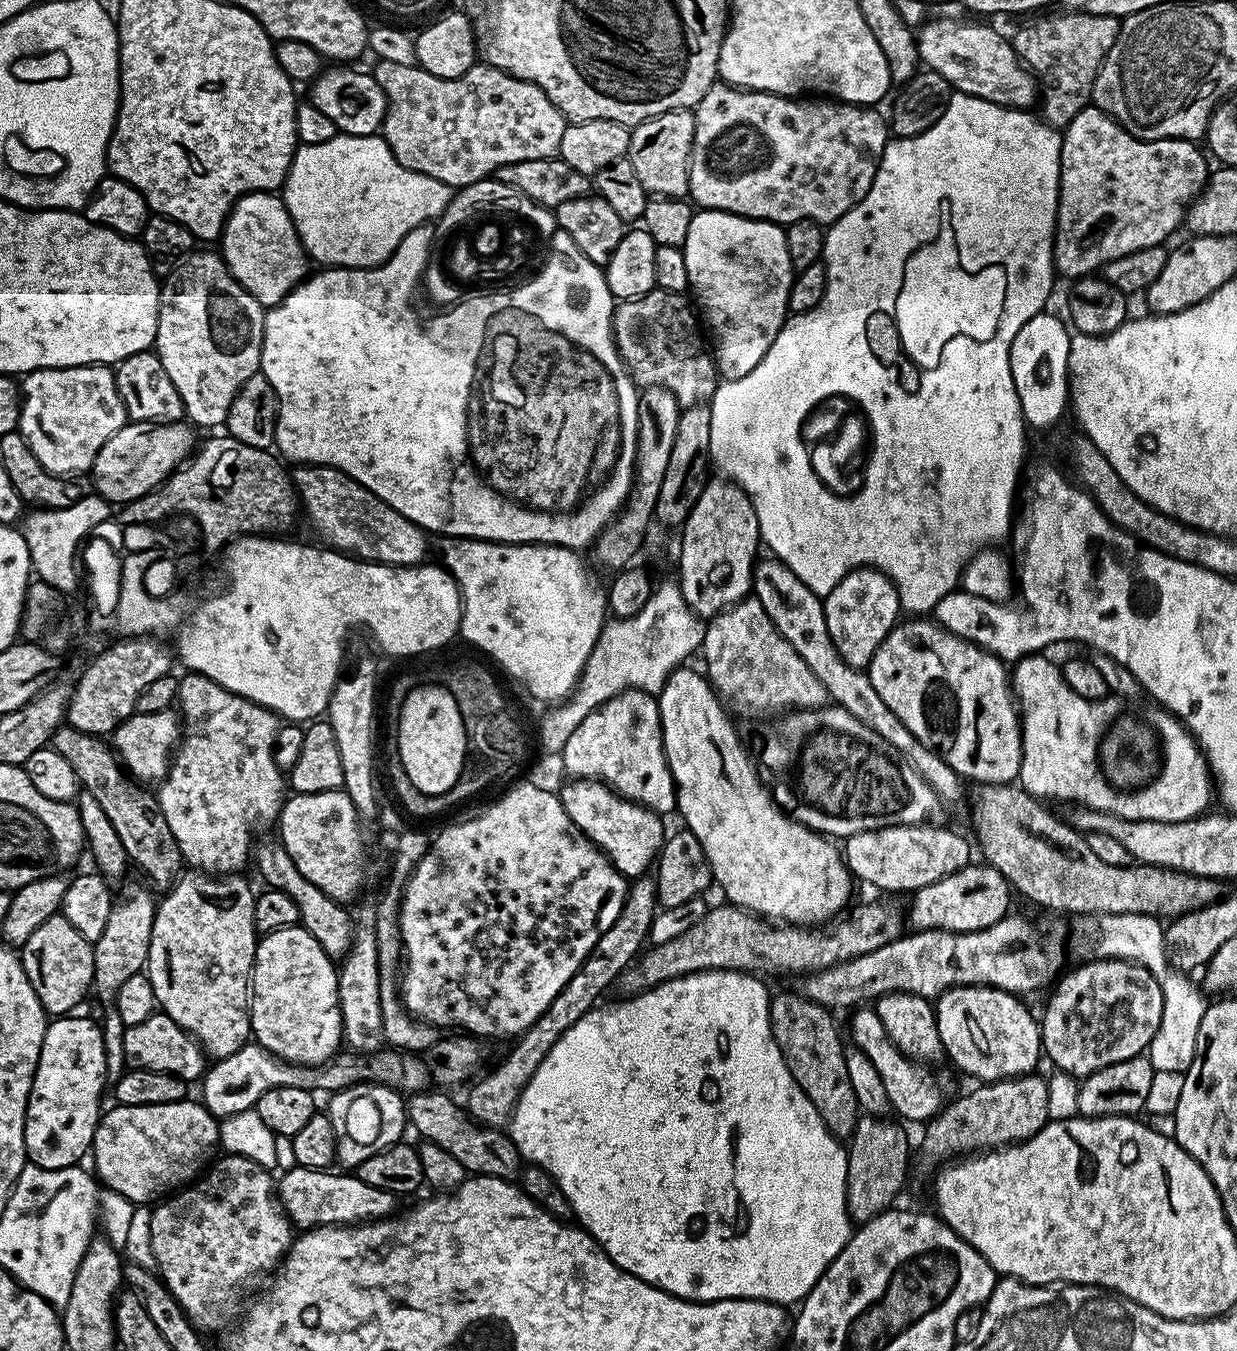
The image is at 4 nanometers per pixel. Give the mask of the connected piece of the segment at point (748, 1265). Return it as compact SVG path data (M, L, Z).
M727 970L695 972L689 976L679 976L673 980L662 982L657 988L650 988L647 992L637 996L617 999L615 1001L617 1004L608 1004L605 1008L603 1006L591 1008L586 1015L578 1018L578 1022L574 1022L574 1026L570 1026L570 1030L566 1030L566 1034L562 1034L562 1038L558 1038L558 1042L554 1042L554 1046L550 1046L550 1052L546 1054L546 1058L542 1058L538 1070L534 1070L534 1074L526 1082L516 1103L516 1109L512 1111L511 1121L506 1128L508 1136L511 1137L516 1149L520 1151L521 1157L528 1164L536 1164L539 1168L545 1168L554 1178L554 1182L558 1182L558 1186L562 1186L562 1194L566 1194L568 1204L572 1208L579 1227L600 1243L604 1253L616 1265L630 1274L634 1274L634 1278L642 1278L642 1282L655 1284L656 1287L666 1290L671 1296L677 1296L683 1300L697 1302L768 1300L771 1304L781 1306L789 1306L788 1304L792 1303L795 1305L807 1296L808 1291L818 1282L818 1278L822 1278L822 1274L828 1269L830 1262L834 1262L834 1258L838 1258L838 1254L848 1245L848 1240L854 1231L854 1221L848 1215L848 1195L846 1194L848 1149L837 1137L832 1135L831 1130L822 1122L818 1110L814 1110L814 1106L810 1102L810 1098L806 1098L802 1086L798 1086L798 1082L794 1082L794 1078L782 1058L782 1050L778 1050L778 1042L774 1042L772 1037L770 1006L768 1005L770 991L768 992L768 988L763 982L765 983L763 979L747 972L729 972Z

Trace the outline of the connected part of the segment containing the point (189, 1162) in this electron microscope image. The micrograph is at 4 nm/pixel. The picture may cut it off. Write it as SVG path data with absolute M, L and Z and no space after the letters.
M192 1099L166 1102L166 1106L116 1104L109 1112L107 1109L100 1117L100 1125L96 1127L90 1149L90 1160L96 1163L94 1172L99 1183L107 1191L122 1194L136 1206L148 1203L151 1205L193 1183L205 1171L209 1161L217 1155L220 1148L220 1120L210 1114L203 1102Z

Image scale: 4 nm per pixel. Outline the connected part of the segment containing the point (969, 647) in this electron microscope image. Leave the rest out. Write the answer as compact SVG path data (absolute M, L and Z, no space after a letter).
M931 619L906 620L897 623L868 663L866 671L874 690L878 690L878 698L894 710L902 726L906 726L922 746L941 756L965 781L1013 783L1020 776L1020 714L1005 661L969 640L950 634Z

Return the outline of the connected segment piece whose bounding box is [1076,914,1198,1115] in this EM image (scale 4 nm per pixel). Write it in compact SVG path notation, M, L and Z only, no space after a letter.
M1118 914L1117 916L1100 916L1099 918L1084 918L1079 921L1076 932L1080 936L1088 936L1088 948L1096 958L1131 960L1141 964L1146 970L1156 976L1164 991L1165 997L1177 996L1184 1004L1165 1002L1162 1006L1161 1021L1157 1033L1148 1044L1146 1055L1155 1072L1150 1082L1149 1093L1144 1103L1145 1111L1151 1114L1173 1114L1176 1111L1179 1095L1182 1094L1184 1073L1187 1072L1190 1062L1198 1046L1198 1030L1193 1024L1194 1012L1188 1003L1192 995L1198 992L1197 985L1192 985L1187 975L1177 972L1168 963L1168 955L1164 949L1165 925L1155 916L1142 914Z

